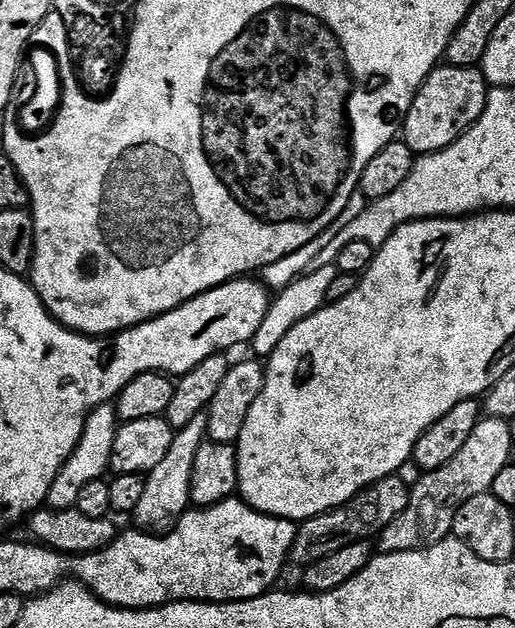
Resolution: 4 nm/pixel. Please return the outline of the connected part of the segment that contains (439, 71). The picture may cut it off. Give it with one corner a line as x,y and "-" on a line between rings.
444,64
435,68
415,93
407,116
403,118
401,139
412,153
440,153
449,147
485,111
489,86
478,68
462,69
456,65

